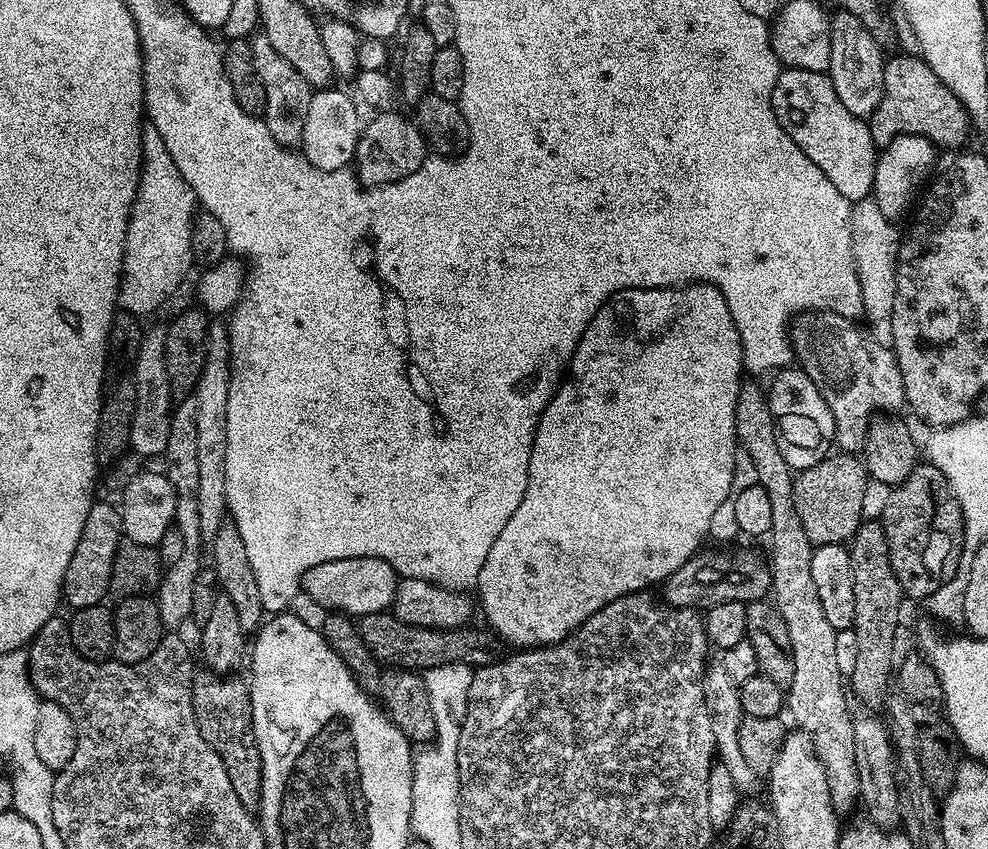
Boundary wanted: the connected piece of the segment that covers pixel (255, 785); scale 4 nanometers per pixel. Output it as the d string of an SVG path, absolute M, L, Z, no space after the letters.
M212 670L197 671L192 678L192 705L194 718L198 722L198 730L202 738L222 758L222 766L226 766L226 774L230 774L230 786L234 786L234 794L238 794L238 802L252 810L260 802L260 782L262 768L260 755L255 746L250 746L250 729L252 726L252 693L249 685L227 684L223 675Z

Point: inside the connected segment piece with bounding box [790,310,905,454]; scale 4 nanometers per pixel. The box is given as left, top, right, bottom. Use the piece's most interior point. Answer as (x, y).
(855, 374)

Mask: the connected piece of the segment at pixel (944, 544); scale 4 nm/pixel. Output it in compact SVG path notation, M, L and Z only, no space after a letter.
M927 462L917 463L914 471L889 492L892 493L884 504L884 512L882 508L882 523L892 569L900 583L901 593L905 597L913 596L914 599L923 601L930 594L934 594L934 590L938 590L938 586L945 584L958 570L962 547L960 507L942 470Z

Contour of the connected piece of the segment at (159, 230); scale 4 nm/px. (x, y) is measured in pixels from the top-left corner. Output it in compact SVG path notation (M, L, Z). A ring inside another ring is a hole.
M150 122L143 125L144 160L140 181L128 219L124 243L124 271L120 277L119 307L137 318L156 312L176 291L194 268L192 222L198 201L190 182L182 178L162 134Z

